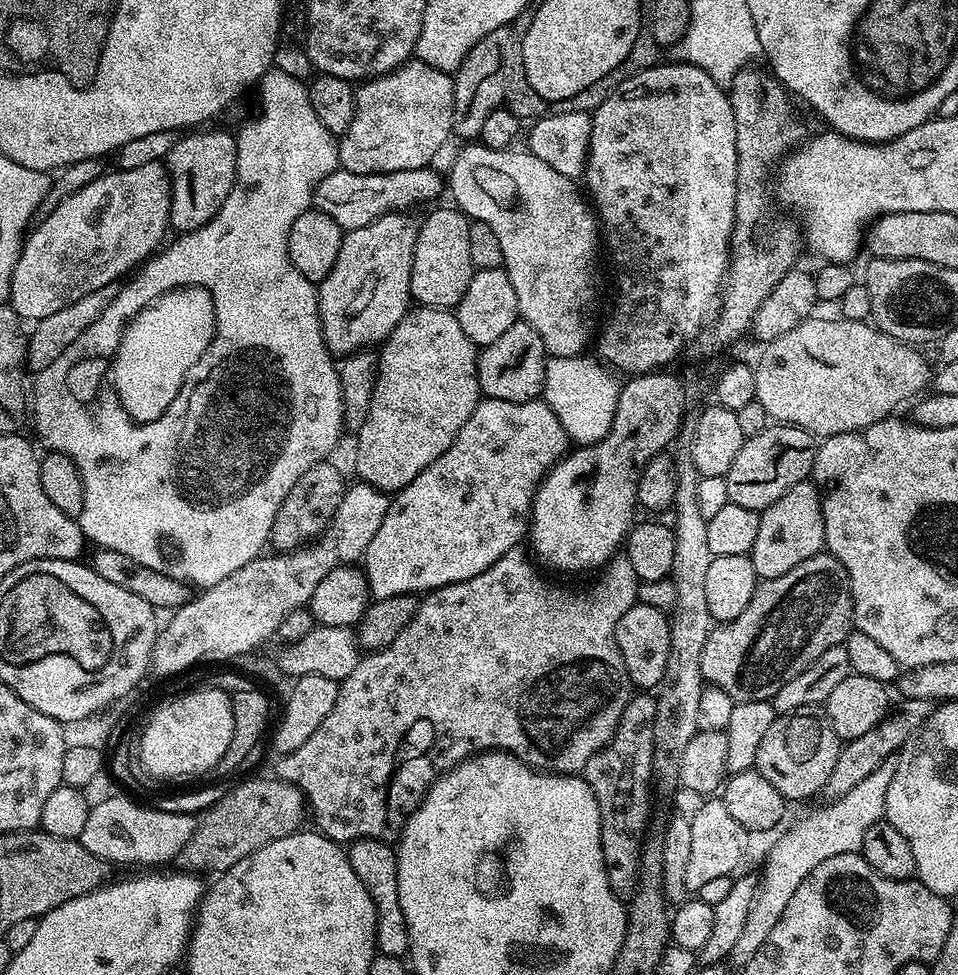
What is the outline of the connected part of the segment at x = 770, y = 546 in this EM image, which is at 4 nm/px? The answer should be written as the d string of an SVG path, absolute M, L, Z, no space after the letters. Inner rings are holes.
M807 479L798 482L798 486L790 486L778 502L760 513L758 538L754 538L750 555L757 577L773 580L782 578L782 574L790 574L794 566L806 562L806 558L814 558L825 548L820 490L811 479Z

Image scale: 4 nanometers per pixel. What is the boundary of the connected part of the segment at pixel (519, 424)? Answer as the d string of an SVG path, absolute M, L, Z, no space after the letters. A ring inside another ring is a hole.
M537 398L527 400L526 402L506 402L505 400L481 399L480 404L470 414L470 422L458 430L458 438L437 460L430 462L414 482L410 482L401 490L391 497L386 518L382 518L382 527L379 528L378 534L374 534L370 546L366 546L362 557L362 571L368 579L368 591L372 600L385 600L395 596L410 596L413 594L427 594L435 588L441 588L454 582L462 582L466 578L474 578L482 574L494 562L498 562L511 548L517 547L521 543L520 539L527 537L530 532L530 521L532 518L532 499L536 496L536 488L543 482L544 476L548 473L558 461L569 451L570 441L566 430L562 430L562 422L550 410L550 406L545 404L543 399Z

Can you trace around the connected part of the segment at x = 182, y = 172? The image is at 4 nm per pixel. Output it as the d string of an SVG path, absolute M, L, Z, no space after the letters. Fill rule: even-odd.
M208 126L203 130L192 130L187 134L181 135L176 141L176 145L171 148L166 157L166 167L168 175L172 178L172 201L170 202L170 224L173 229L177 228L177 233L194 232L197 228L201 228L206 222L210 222L218 214L218 210L222 210L222 202L226 202L226 198L230 198L230 190L234 190L234 182L236 181L236 137L230 131L223 132L220 128L212 128L216 126Z

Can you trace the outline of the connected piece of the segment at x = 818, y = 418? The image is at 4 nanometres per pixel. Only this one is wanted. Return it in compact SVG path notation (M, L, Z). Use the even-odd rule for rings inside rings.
M816 319L803 320L794 330L782 334L782 338L767 341L760 361L755 361L755 400L766 406L766 414L775 423L791 424L817 438L857 432L874 422L889 419L899 404L919 397L925 391L923 388L929 387L928 360L919 347L895 340L863 320Z

